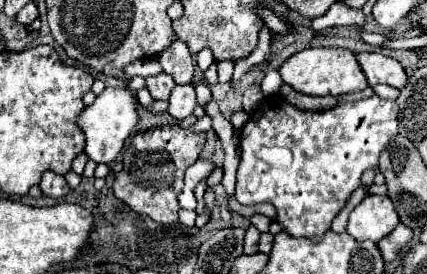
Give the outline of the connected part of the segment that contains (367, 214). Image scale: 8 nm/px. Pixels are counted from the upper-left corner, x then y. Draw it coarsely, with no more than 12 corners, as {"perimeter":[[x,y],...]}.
{"perimeter":[[367,195],[349,215],[355,241],[379,241],[399,217],[387,195]]}

